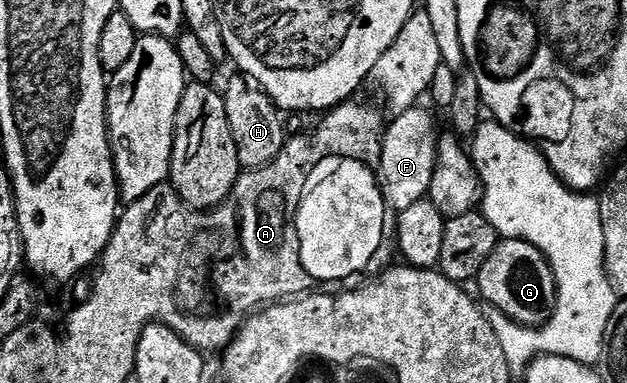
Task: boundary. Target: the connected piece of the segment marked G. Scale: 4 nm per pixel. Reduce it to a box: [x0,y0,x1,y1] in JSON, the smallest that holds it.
[474,239,556,330]

